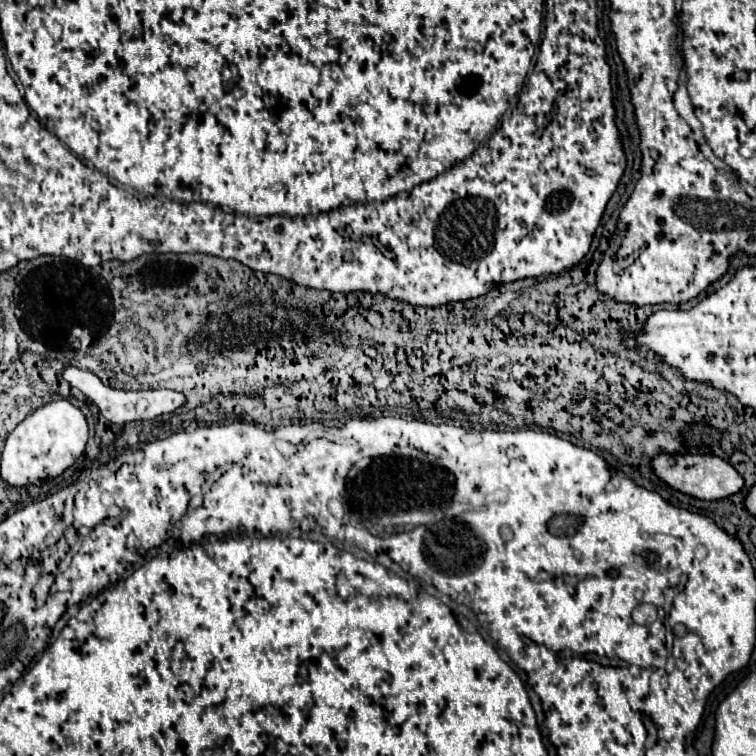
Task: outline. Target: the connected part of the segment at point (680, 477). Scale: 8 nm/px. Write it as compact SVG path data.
M659 454L653 460L653 470L671 488L701 500L721 500L737 494L745 486L743 476L729 462L713 454Z

